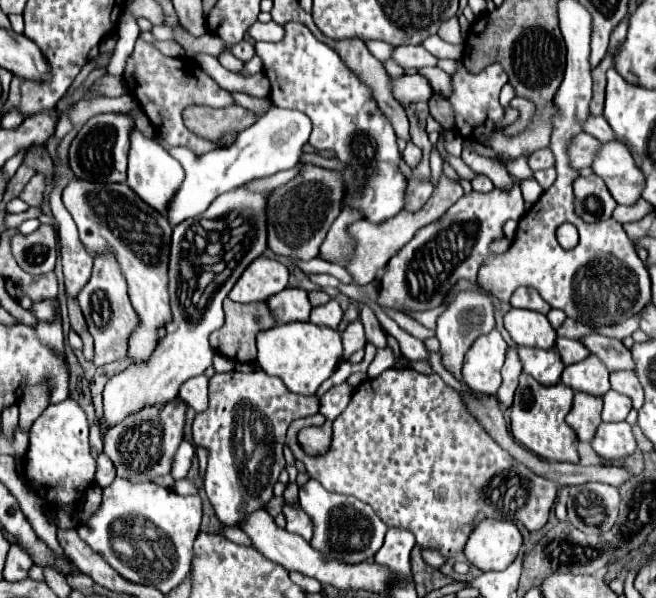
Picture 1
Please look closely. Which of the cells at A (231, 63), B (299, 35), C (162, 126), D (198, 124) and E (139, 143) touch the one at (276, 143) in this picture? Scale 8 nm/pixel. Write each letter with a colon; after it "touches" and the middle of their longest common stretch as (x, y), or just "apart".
A: apart
B: touches (304, 113)
C: touches (207, 151)
D: touches (249, 125)
E: touches (181, 183)

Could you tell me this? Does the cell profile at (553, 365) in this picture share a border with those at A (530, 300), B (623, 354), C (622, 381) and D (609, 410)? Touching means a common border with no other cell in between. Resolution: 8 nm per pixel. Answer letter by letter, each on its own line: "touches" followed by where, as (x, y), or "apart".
A: apart
B: apart
C: apart
D: apart

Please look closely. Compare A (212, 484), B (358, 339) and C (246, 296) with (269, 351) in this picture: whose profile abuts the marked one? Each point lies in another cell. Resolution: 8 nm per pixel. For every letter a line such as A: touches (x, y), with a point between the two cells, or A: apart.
A: touches (284, 383)
B: touches (342, 346)
C: apart

